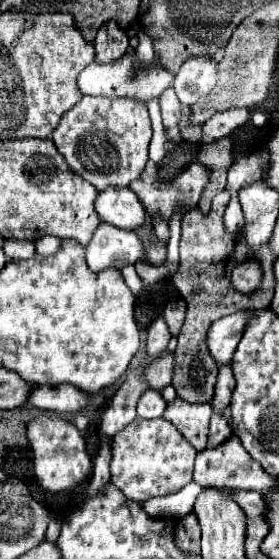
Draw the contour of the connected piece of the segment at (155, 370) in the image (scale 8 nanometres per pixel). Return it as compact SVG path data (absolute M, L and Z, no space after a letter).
M165 352L161 358L157 358L157 362L143 368L143 380L151 390L161 392L163 388L171 386L173 372L175 372L175 354Z

